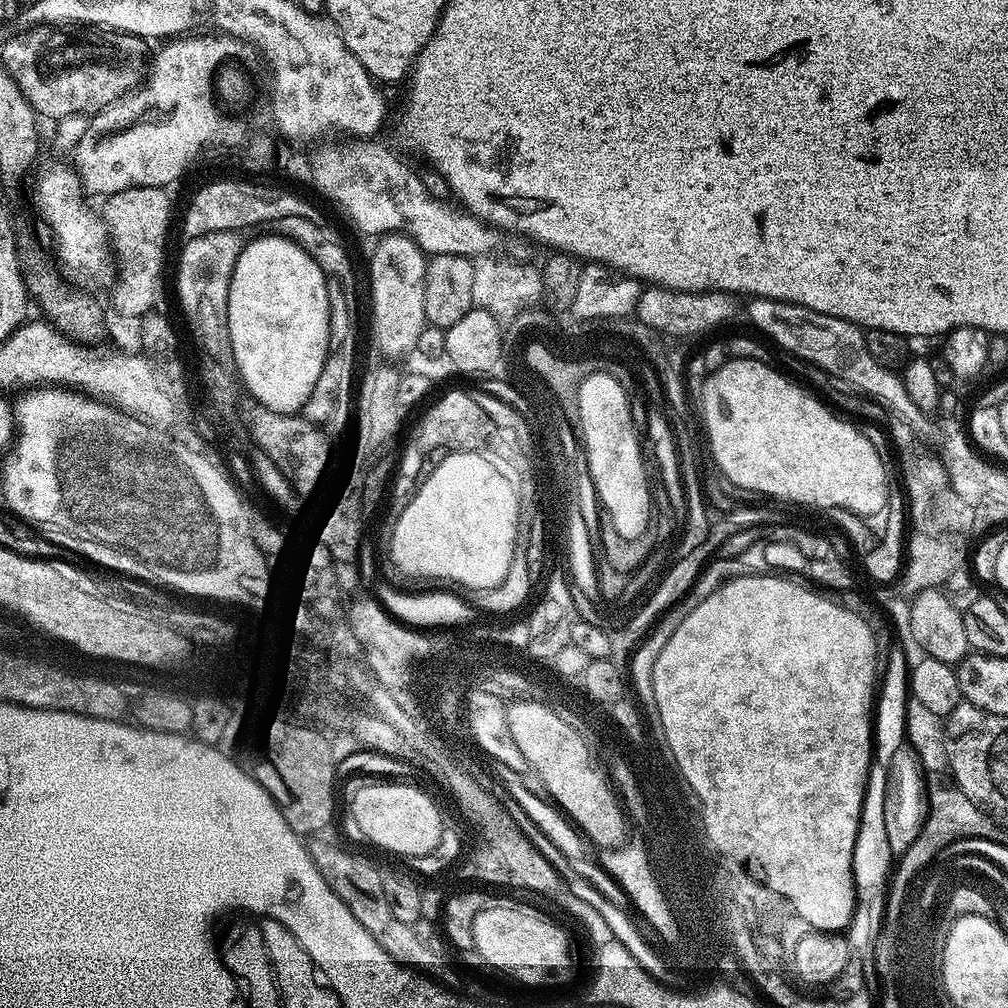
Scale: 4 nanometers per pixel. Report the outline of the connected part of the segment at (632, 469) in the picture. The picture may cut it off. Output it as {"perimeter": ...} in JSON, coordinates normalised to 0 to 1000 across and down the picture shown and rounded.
{"perimeter":[[[585,371],[587,377],[583,377],[579,385],[576,387],[576,409],[578,410],[578,416],[576,418],[576,431],[574,436],[579,438],[577,440],[577,447],[580,450],[580,454],[583,456],[583,471],[585,477],[590,484],[590,495],[593,497],[594,503],[601,509],[603,507],[602,519],[610,525],[615,525],[621,532],[629,532],[635,528],[638,523],[639,514],[642,511],[642,499],[649,493],[649,488],[643,485],[643,468],[639,465],[639,456],[635,453],[635,440],[631,438],[631,421],[627,418],[627,401],[623,398],[623,389],[614,381],[614,376],[611,373],[590,373]]]}

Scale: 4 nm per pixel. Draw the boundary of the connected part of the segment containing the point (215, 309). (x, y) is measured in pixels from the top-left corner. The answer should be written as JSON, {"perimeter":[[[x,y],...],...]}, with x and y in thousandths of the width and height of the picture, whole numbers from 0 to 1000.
{"perimeter":[[[233,229],[212,230],[200,232],[191,238],[182,239],[183,247],[179,250],[179,263],[175,266],[175,294],[179,297],[179,306],[187,316],[188,333],[198,333],[202,341],[206,341],[206,349],[210,353],[218,353],[218,357],[226,357],[230,352],[230,340],[228,339],[228,323],[226,322],[226,293],[228,292],[228,280],[230,269],[238,255],[237,247],[241,245],[244,238],[241,233]]]}

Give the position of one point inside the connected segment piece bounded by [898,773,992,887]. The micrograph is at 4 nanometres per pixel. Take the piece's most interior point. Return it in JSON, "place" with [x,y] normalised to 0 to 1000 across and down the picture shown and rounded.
{"place":[942,812]}

